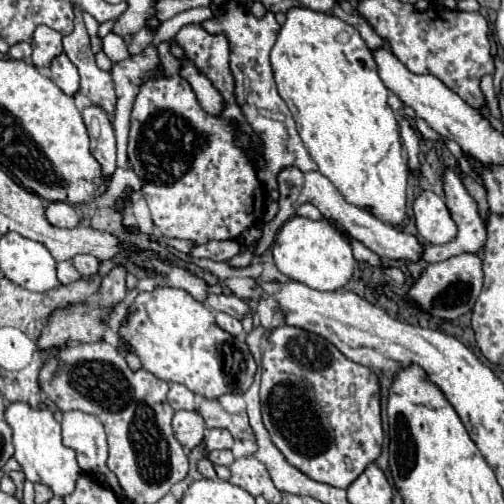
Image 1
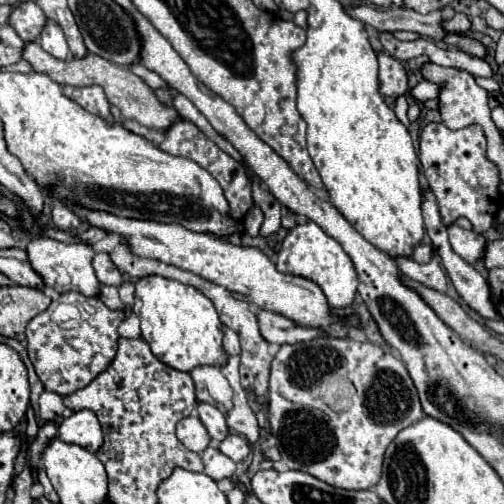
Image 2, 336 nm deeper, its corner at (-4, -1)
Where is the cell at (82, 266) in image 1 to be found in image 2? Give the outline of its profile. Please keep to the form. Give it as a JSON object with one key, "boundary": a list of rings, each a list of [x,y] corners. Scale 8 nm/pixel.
{"boundary":[[[100,252],[94,256],[94,270],[96,270],[96,276],[102,284],[120,286],[124,282],[122,272],[114,266],[114,262],[110,260],[110,254],[106,254],[106,252]]]}

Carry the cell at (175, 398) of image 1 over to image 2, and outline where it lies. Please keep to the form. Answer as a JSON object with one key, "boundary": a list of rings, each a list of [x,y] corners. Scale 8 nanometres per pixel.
{"boundary":[[[198,404],[198,418],[202,420],[202,424],[206,426],[208,434],[222,442],[230,432],[228,432],[228,424],[226,424],[226,416],[212,404]]]}

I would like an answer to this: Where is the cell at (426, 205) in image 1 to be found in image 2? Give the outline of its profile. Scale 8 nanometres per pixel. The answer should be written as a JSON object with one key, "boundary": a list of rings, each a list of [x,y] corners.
{"boundary":[[[456,224],[448,226],[448,236],[450,236],[450,246],[452,250],[464,258],[466,262],[474,264],[484,256],[486,250],[486,238],[474,230],[464,230]]]}

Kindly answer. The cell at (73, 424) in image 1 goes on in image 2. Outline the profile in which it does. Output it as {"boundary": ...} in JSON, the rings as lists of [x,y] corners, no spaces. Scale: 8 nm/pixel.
{"boundary":[[[80,410],[70,418],[64,418],[60,424],[60,440],[96,452],[102,446],[102,428],[96,414],[92,410]]]}

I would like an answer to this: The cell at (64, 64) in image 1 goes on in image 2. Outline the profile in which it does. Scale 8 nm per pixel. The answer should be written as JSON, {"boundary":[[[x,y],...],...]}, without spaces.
{"boundary":[[[48,22],[42,26],[42,32],[38,36],[38,44],[52,56],[60,58],[60,60],[66,60],[70,56],[70,50],[68,50],[68,44],[66,44],[66,38],[64,38],[64,32],[60,30],[60,26],[56,26],[54,22]]]}

